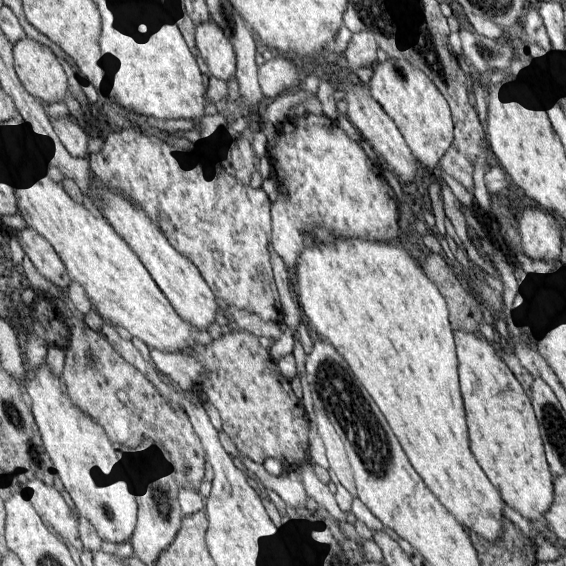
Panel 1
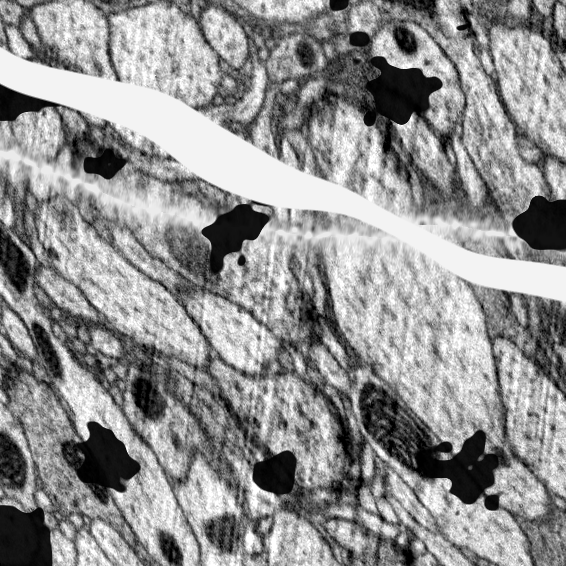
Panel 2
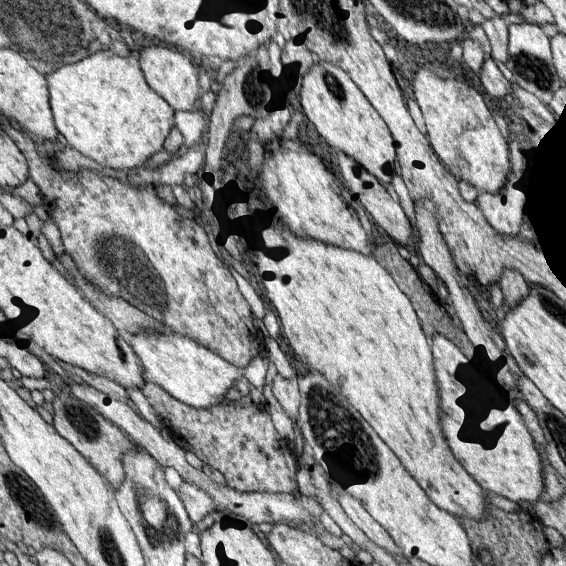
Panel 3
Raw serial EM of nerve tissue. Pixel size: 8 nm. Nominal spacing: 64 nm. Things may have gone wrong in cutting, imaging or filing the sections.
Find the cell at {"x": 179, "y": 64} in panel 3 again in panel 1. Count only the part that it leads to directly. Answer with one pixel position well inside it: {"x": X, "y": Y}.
{"x": 220, "y": 56}

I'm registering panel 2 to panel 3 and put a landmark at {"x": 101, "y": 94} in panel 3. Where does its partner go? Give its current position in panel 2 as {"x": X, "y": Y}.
{"x": 165, "y": 41}

